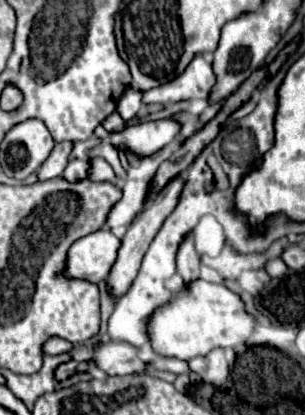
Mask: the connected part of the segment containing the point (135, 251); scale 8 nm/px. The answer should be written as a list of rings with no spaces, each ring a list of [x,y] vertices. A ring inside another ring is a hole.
[[[176,176],[172,178],[160,192],[156,192],[156,196],[152,196],[146,204],[146,208],[142,210],[142,214],[138,214],[138,218],[134,220],[134,224],[130,226],[130,230],[124,234],[122,238],[122,246],[120,246],[120,252],[118,252],[118,260],[116,264],[112,266],[112,272],[108,276],[108,288],[110,288],[110,294],[120,298],[122,294],[126,294],[126,290],[130,288],[132,280],[136,278],[138,274],[138,268],[140,268],[140,262],[142,262],[142,256],[144,252],[148,250],[152,238],[156,236],[156,232],[160,230],[160,226],[164,224],[164,220],[170,216],[170,212],[176,208],[178,200],[180,200],[180,192],[184,188],[184,176]]]

